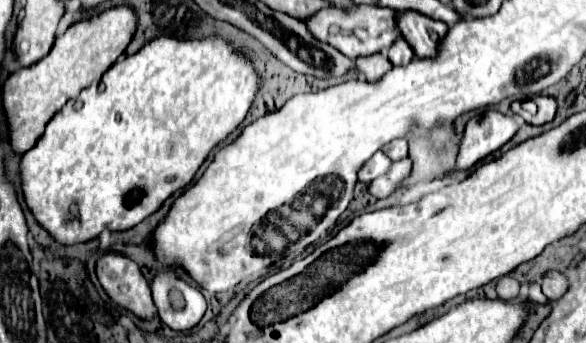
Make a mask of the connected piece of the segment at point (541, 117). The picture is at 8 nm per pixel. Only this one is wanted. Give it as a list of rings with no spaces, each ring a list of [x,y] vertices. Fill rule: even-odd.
[[[534,96],[532,98],[538,106],[538,112],[536,114],[526,114],[526,110],[522,110],[520,102],[512,102],[512,110],[516,114],[520,114],[528,124],[534,124],[534,126],[542,126],[546,122],[550,122],[554,116],[556,116],[556,110],[558,110],[558,102],[552,98],[552,96]]]

